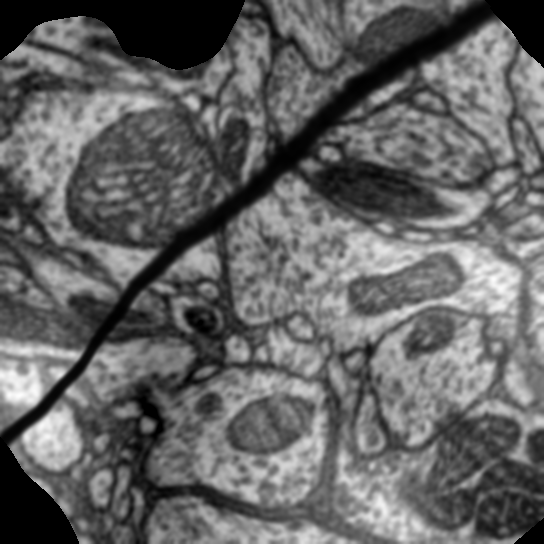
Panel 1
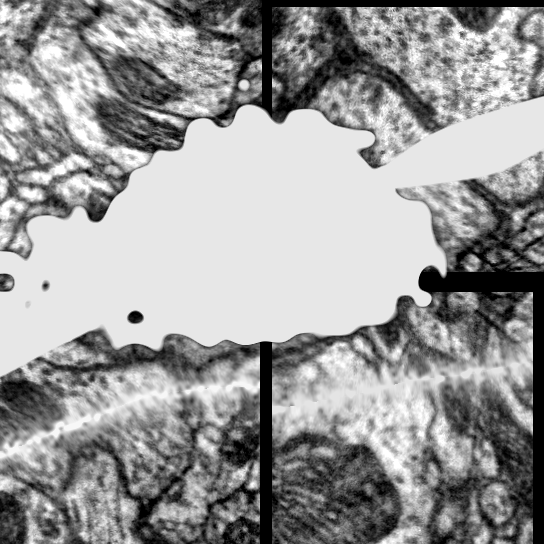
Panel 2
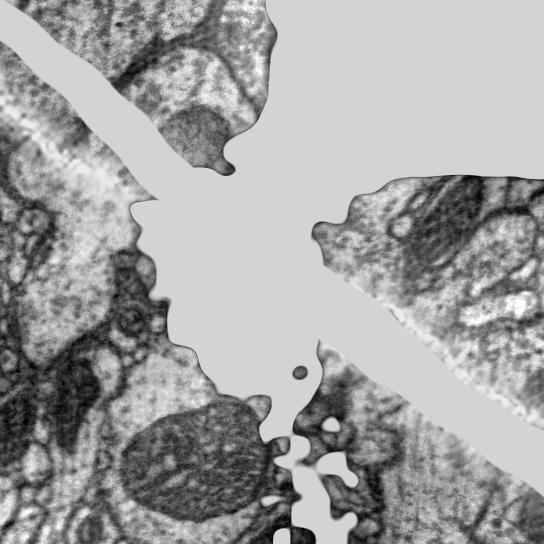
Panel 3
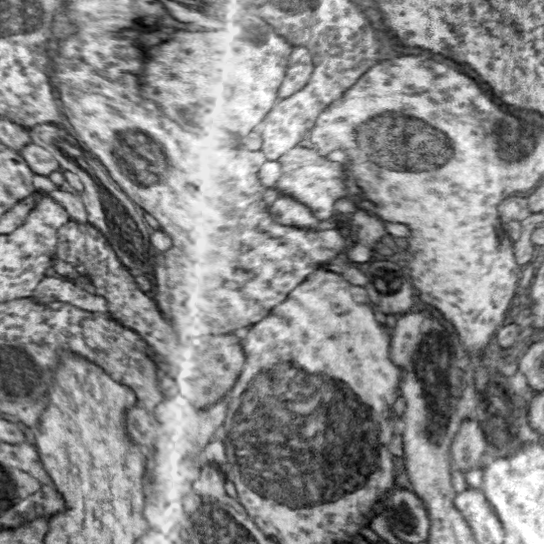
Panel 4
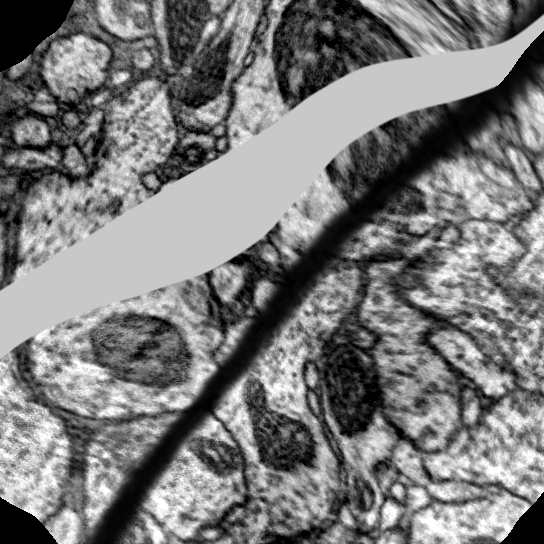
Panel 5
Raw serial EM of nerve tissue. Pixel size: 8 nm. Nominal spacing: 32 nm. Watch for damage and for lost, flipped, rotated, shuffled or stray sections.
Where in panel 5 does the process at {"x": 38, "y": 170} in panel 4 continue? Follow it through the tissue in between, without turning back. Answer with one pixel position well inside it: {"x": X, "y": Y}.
{"x": 389, "y": 512}

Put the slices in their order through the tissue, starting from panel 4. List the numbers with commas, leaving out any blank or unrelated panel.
4, 3, 5, 1, 2

